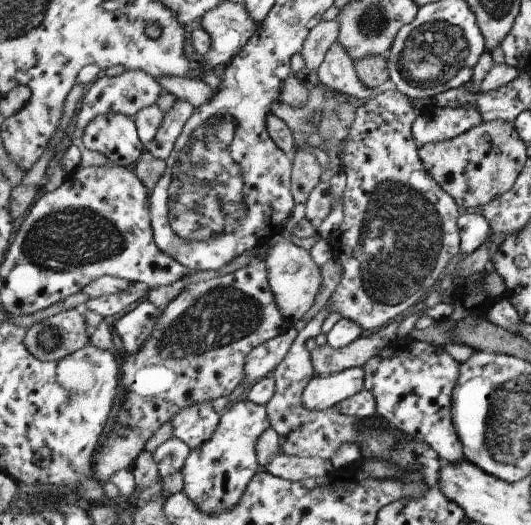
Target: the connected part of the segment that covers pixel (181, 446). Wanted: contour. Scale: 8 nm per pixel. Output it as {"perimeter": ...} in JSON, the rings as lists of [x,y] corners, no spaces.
{"perimeter":[[[178,437],[165,441],[153,453],[158,469],[162,477],[170,477],[178,471],[182,472],[186,465],[186,460],[190,457],[190,446]]]}

